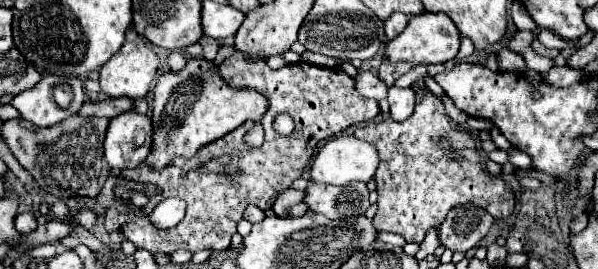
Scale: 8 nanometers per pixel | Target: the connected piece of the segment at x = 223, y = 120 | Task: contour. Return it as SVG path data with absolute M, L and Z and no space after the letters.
M188 58L186 66L178 72L164 72L154 90L152 102L152 124L154 144L146 164L164 168L168 160L176 156L194 156L204 144L222 138L236 130L246 120L262 122L268 112L268 98L252 88L232 88L222 76L218 66L206 58Z

